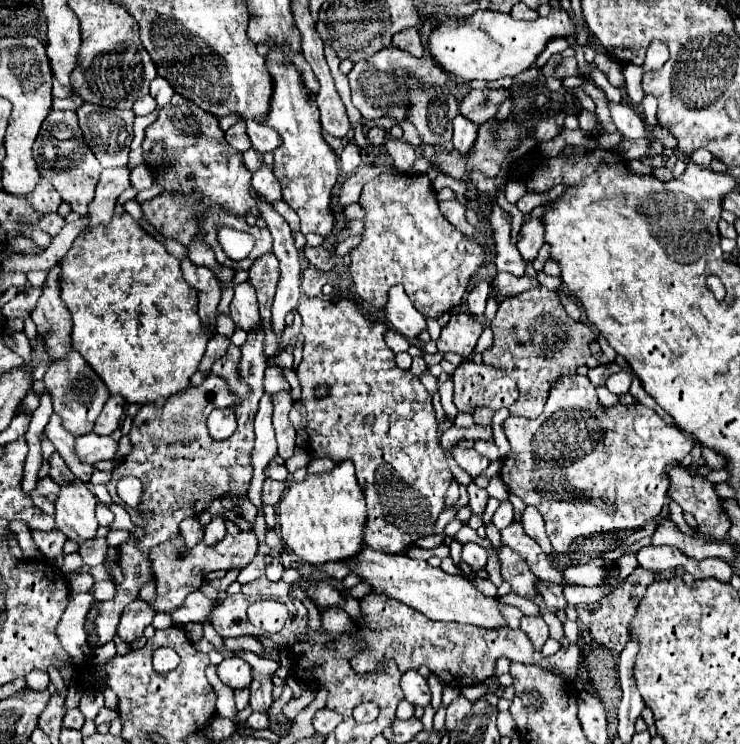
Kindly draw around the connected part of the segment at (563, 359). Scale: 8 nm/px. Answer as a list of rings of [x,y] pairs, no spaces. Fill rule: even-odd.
[[[544,285],[532,287],[520,295],[506,297],[498,305],[498,313],[490,323],[494,331],[494,345],[486,349],[484,363],[502,369],[510,379],[516,381],[520,397],[510,407],[510,415],[520,415],[536,419],[542,415],[546,395],[550,393],[550,383],[558,375],[572,375],[590,357],[588,343],[594,333],[588,325],[572,321],[558,295]]]

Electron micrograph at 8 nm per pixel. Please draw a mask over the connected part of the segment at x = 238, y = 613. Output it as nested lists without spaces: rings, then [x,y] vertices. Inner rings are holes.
[[[237,593],[226,597],[214,611],[208,615],[208,623],[218,631],[220,637],[240,637],[240,635],[256,635],[260,633],[248,623],[247,609],[253,602],[252,596]]]

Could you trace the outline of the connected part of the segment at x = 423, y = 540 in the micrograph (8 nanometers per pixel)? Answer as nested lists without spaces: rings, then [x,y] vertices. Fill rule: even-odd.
[[[440,533],[440,535],[428,535],[428,537],[420,537],[420,539],[416,541],[416,547],[434,549],[434,547],[438,547],[442,541],[444,541],[444,535],[442,535],[442,533]]]

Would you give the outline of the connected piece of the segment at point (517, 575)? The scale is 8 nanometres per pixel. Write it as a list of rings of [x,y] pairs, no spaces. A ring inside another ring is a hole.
[[[502,545],[502,551],[500,551],[498,559],[500,559],[502,579],[506,583],[510,583],[514,593],[532,601],[538,595],[538,591],[534,587],[536,579],[534,579],[534,575],[530,575],[530,569],[526,567],[526,561],[520,559],[520,555],[514,549],[506,547],[506,545]]]

